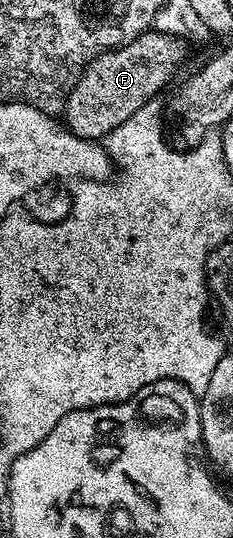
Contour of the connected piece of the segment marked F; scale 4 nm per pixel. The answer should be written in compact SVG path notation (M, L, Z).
M151 29L140 37L119 47L98 52L93 62L82 68L82 74L74 80L70 91L65 92L66 120L64 126L76 137L91 141L105 140L116 125L120 125L136 113L170 77L177 73L182 58L186 55L187 44L175 35L166 35L161 29Z

